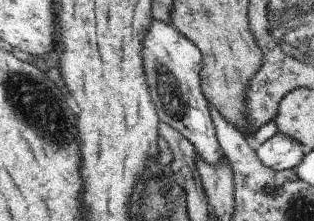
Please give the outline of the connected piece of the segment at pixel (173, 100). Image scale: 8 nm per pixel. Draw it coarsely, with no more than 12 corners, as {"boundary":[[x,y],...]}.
{"boundary":[[153,19],[143,68],[160,122],[223,160],[200,50]]}

